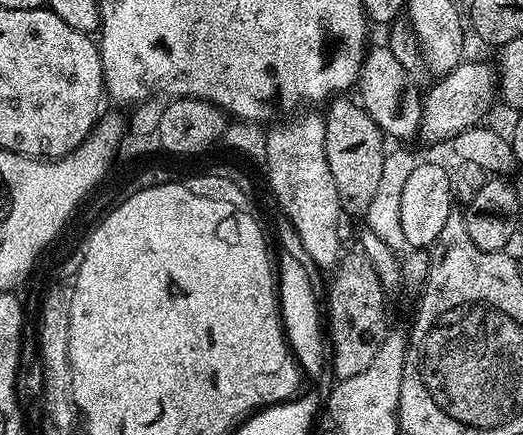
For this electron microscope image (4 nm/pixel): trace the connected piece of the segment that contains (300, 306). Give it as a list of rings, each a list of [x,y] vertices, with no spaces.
[[[284,254],[278,259],[277,294],[280,298],[280,316],[284,325],[284,334],[289,348],[301,370],[308,376],[318,377],[326,369],[326,341],[322,339],[322,313],[312,285],[312,279],[306,269],[307,264],[297,255]]]

